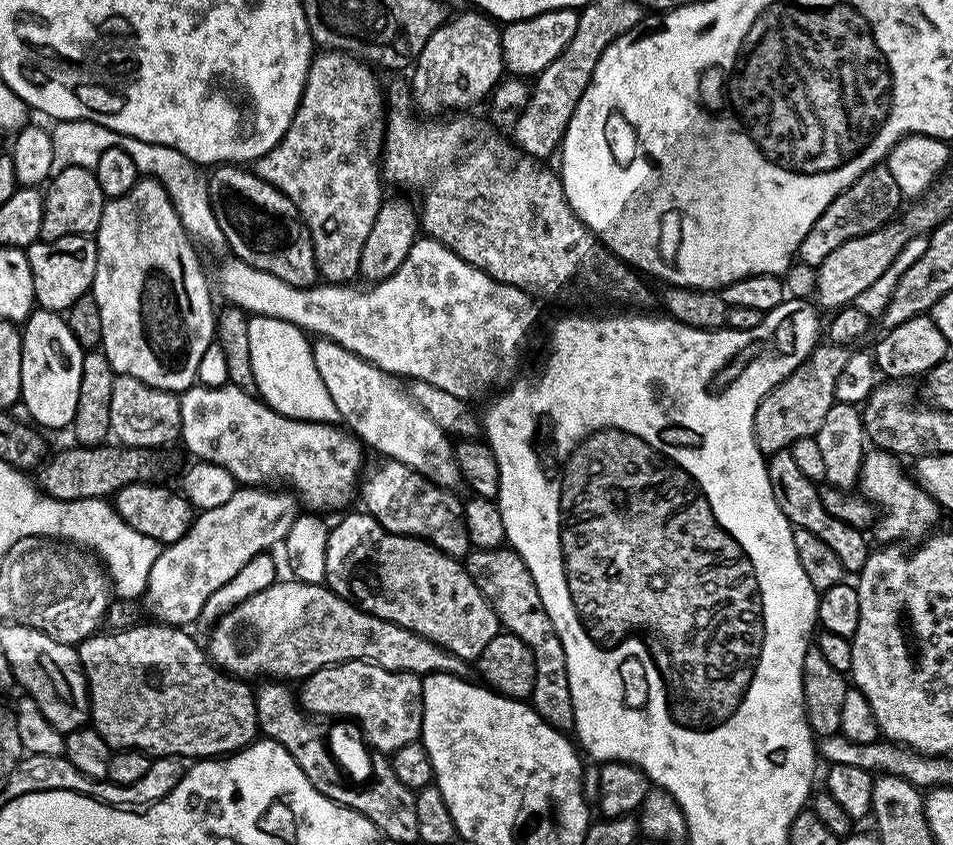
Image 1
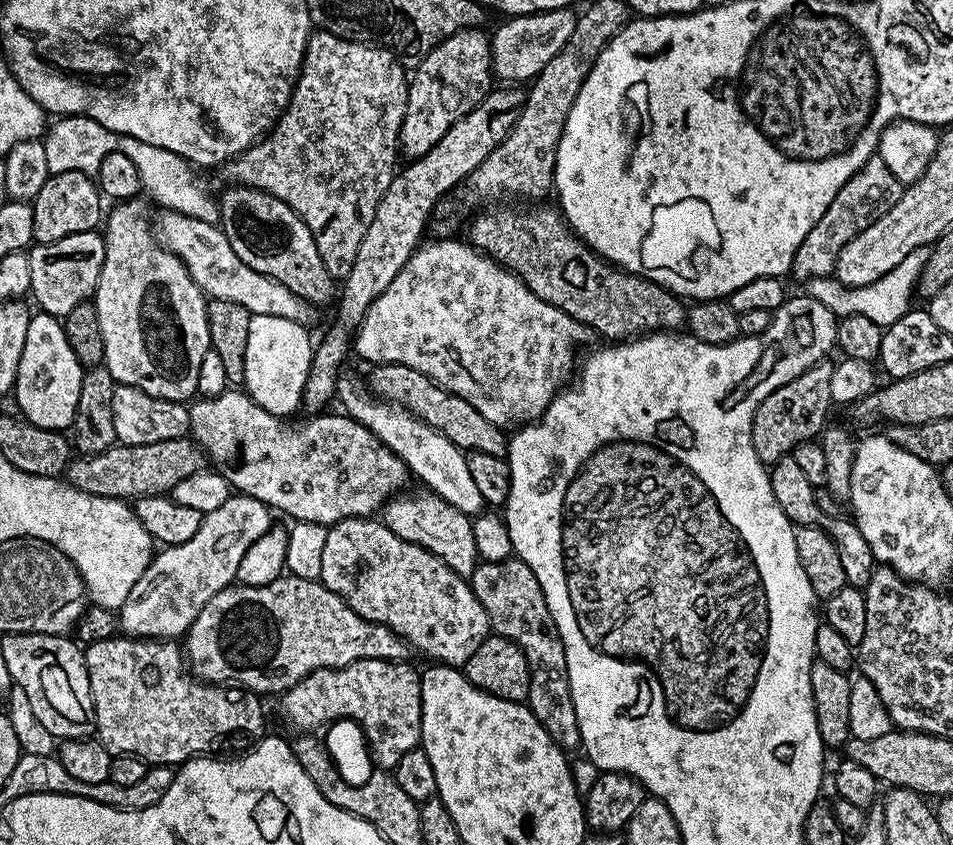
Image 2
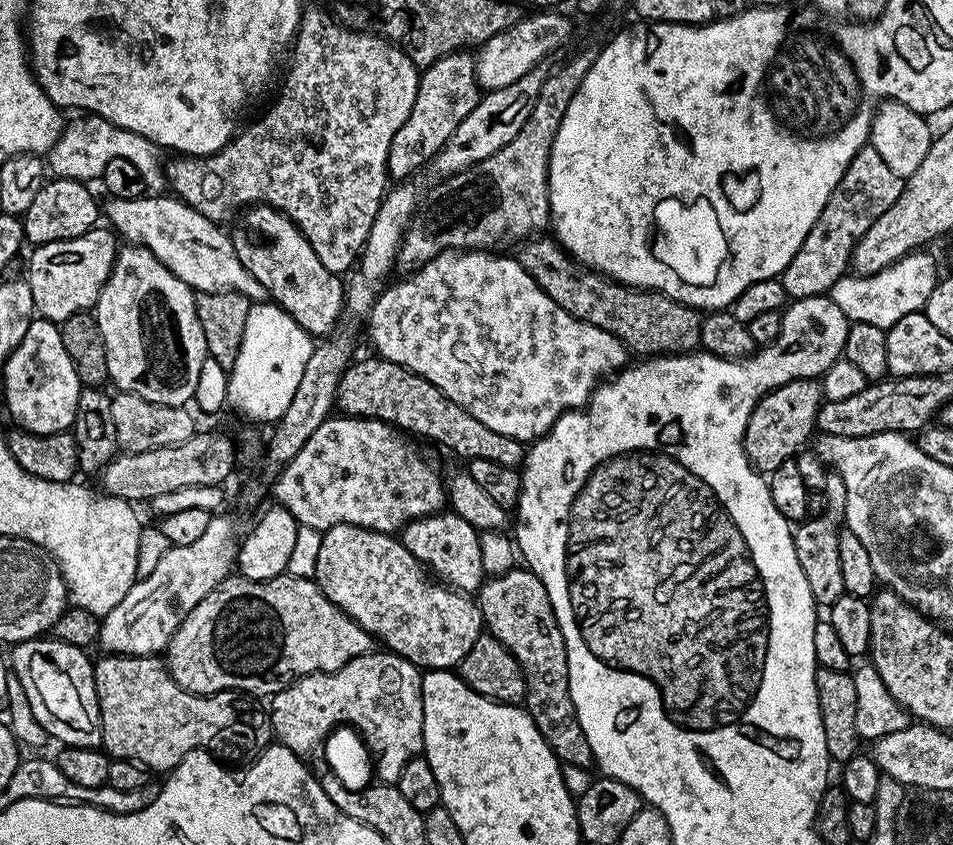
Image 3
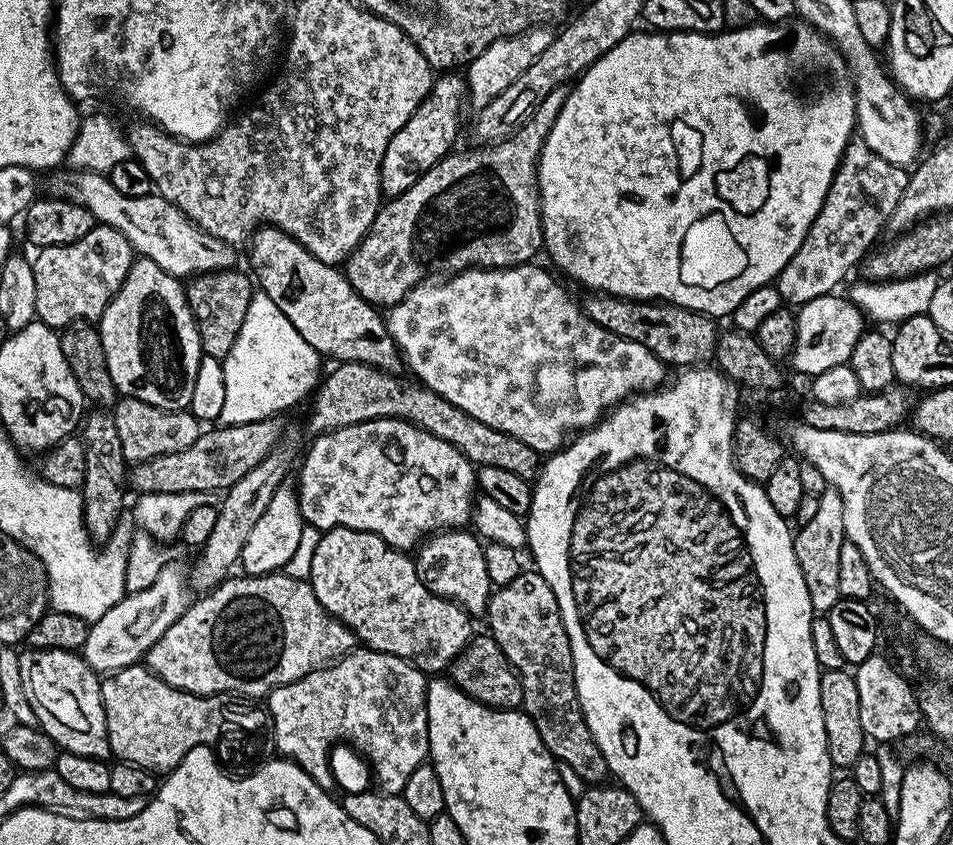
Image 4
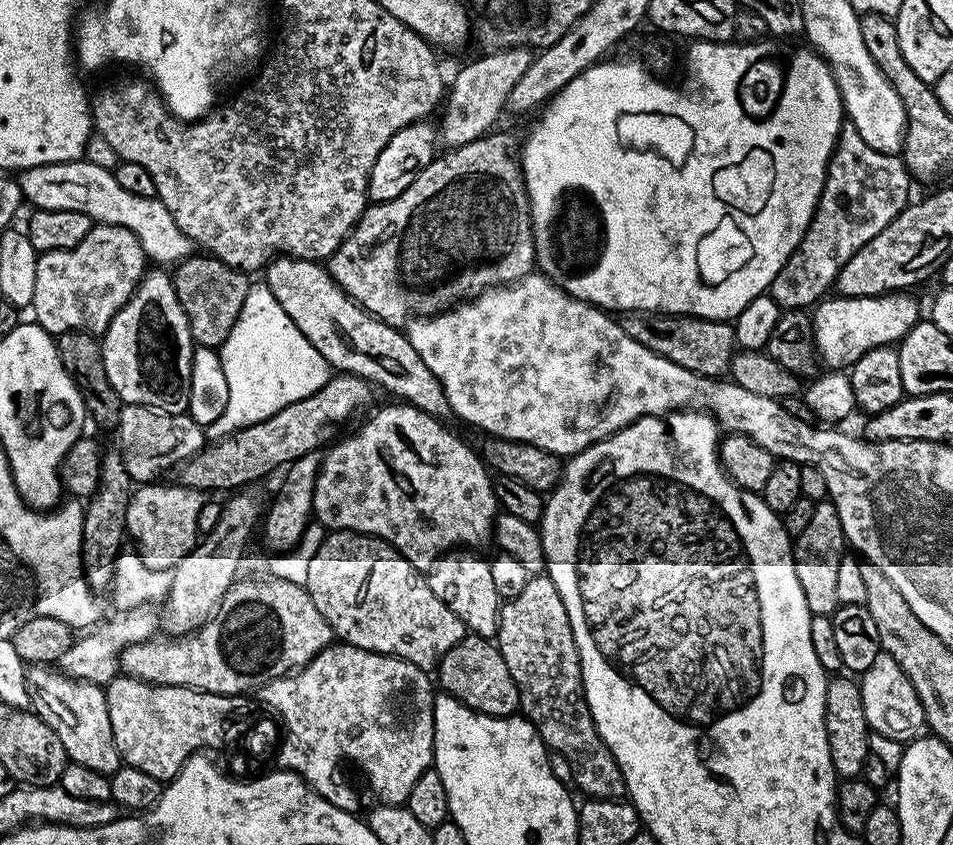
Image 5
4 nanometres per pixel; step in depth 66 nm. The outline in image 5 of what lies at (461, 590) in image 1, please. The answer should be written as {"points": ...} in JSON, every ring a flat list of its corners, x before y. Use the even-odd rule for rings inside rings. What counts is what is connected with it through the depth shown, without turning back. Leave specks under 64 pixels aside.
{"points":[[336,530,325,535,324,541,320,543,318,550,314,554,314,558,310,558,310,571,306,573,306,582,303,587,307,588,310,598,314,598,314,606,318,606,318,614,322,614,322,618,326,618,326,622,332,627,333,633,343,643,358,646,362,650,380,652,384,656,396,656,400,660,405,660,425,670,435,669,439,665,440,659,451,648,458,646,458,642,466,634,465,626,458,618,458,614,454,614,454,610,450,610,450,606,446,606,446,602,442,602,442,598,437,598,434,595,434,590,430,590,428,581,422,575,421,569,415,568,401,552,396,551,385,540,377,540,375,536,365,536,363,532]]}

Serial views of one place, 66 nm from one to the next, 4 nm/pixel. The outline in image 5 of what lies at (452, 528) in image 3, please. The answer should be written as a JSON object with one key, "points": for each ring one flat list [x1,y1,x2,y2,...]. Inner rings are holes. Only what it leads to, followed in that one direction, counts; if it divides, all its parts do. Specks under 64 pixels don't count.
{"points":[[449,550,427,569,426,579,430,590,434,590,434,595,442,598,442,602,446,602,446,606,458,614,471,635,492,638,498,630,502,601,490,574,489,561,476,555,480,554,472,550]]}

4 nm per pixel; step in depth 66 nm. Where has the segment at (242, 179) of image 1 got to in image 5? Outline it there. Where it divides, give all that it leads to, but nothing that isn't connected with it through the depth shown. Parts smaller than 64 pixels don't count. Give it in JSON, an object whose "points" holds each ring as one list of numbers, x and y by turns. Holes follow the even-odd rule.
{"points":[[277,255,276,259,267,265,266,283,270,294,290,314,290,322,302,330,302,334,326,358,329,369,340,374,349,376,360,376,364,380,371,382,377,389,385,388,388,392,393,392,393,397,399,398,403,403,413,404,415,408,422,409,426,414,437,418,444,418,449,415,450,409,448,399,434,374,422,358,418,358,418,350,410,346,407,335,399,327,382,322,376,316,371,316,361,304,353,302,343,290,332,280,332,275,328,273,327,267,323,263,315,260,297,260,295,256]]}

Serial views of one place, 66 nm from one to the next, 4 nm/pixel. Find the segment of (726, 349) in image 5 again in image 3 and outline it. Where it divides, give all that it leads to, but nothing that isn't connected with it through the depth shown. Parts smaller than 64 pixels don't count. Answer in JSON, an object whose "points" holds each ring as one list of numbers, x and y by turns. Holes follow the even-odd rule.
{"points":[[529,239,519,249,518,259,534,282,538,282,538,286,542,286,542,290,546,290,546,294,566,310,566,314,574,314,574,318,590,322,598,326,598,330,606,330,606,334,614,334,633,353,644,352,640,354,658,357,692,354,700,348,704,321,701,309,691,308,649,288,630,288,627,284,619,284,617,280,593,272,572,259,555,239,544,239]]}

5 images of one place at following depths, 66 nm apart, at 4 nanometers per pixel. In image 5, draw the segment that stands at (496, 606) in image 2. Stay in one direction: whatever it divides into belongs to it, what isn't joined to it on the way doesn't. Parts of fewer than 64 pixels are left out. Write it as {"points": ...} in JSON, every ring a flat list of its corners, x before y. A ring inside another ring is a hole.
{"points":[[547,574,529,575,525,589,514,598,503,601,500,605,500,621,494,637,494,643,500,649,502,658,506,658,506,667,510,669,510,678,518,686,520,695,519,711,525,720,529,720,538,730,552,752,562,754,566,762,570,762,572,784,580,787,585,797,593,800,614,800,625,795,624,775,606,742,598,734,594,726,594,718,590,714,590,706,584,697,582,682,582,666,578,646,574,642,574,634,570,626,570,618,566,614,566,606,562,606,562,594,558,594,558,586]]}

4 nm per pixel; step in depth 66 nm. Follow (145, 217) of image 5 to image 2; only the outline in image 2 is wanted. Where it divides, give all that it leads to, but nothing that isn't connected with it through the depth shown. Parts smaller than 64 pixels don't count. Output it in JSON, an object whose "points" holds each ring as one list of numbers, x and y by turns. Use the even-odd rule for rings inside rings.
{"points":[[164,210,159,214,161,216,155,217,154,220,154,232,161,246,167,252,173,252,184,263,190,278,204,291,205,297,237,303,239,306,244,306,256,318,272,316,268,318,276,322,311,325,313,305,298,298,290,290,286,290,286,286,282,286,282,282,274,282,274,278,266,278,266,274,258,274,258,270,250,270,250,266,246,266,246,262,242,262,242,258,238,258,238,254,234,254,234,246,230,246,223,228,210,222,199,221,198,218,187,217,182,213]]}

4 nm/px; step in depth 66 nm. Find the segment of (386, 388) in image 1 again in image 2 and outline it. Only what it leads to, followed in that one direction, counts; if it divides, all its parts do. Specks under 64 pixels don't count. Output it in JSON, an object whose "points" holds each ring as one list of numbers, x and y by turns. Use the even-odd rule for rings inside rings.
{"points":[[348,374,341,375,336,384,336,396,343,411,351,420,356,420,366,430,370,430,380,441,408,467,409,473,421,480,427,491,433,492,435,496,442,497,454,510,462,510,462,514,473,518,485,511,486,505,478,486,474,483,474,477,470,474,468,457,460,451,450,438,438,434,426,422,418,417,411,416,404,408,397,408,395,404,386,404,383,400,376,399,367,387,355,384]]}

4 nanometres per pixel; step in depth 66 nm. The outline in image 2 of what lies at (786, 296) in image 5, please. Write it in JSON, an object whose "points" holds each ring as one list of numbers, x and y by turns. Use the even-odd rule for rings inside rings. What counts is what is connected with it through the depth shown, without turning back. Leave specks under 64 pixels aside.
{"points":[[880,155,869,158,844,183,842,190,838,190,838,194,834,194,834,202,830,202,830,206,826,206,826,214,822,214,822,218,818,218,818,222,814,222,810,234,806,234,806,238,802,238,802,246,798,246,792,259,791,275,796,275,800,282,832,276,836,270,838,254,842,254,842,246,846,246,846,242,850,242,850,238,862,234,862,230,866,230,866,226,870,226,870,222,878,222,878,218,882,218,882,214,886,214,886,210,890,210,890,206,894,206,894,202,898,202,904,189,905,185,901,184,898,178,894,178,894,174,890,174,890,166,886,166,886,162,882,162]]}

